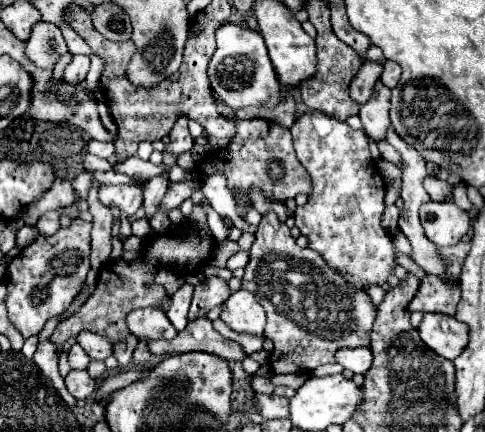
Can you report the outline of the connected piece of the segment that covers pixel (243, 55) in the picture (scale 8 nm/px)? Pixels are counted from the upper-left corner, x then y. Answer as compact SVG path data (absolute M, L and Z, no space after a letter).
M222 24L216 30L218 48L208 66L210 86L216 98L220 98L230 108L244 108L244 106L276 106L280 98L280 82L278 74L270 62L266 44L262 36L246 26L238 24Z

